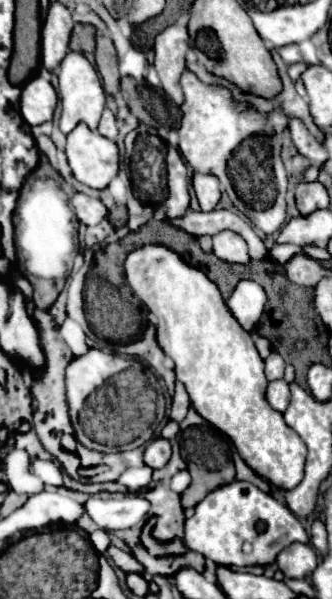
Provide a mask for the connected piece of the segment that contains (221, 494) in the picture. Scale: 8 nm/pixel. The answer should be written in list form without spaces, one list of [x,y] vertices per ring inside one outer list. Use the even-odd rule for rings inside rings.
[[[233,481],[209,493],[197,507],[193,517],[185,521],[185,545],[217,565],[225,567],[249,567],[269,565],[279,551],[291,543],[309,543],[309,535],[299,519],[273,495],[259,491],[247,481]],[[257,523],[265,523],[263,531],[257,531]]]

